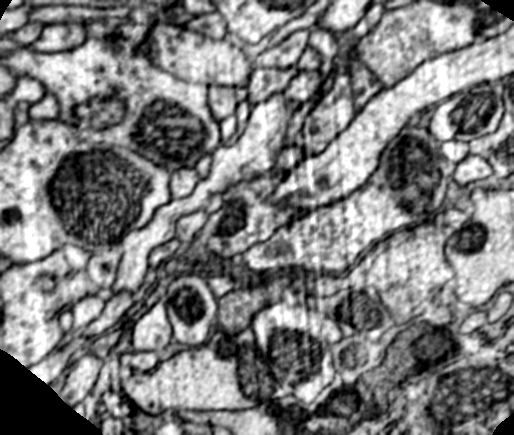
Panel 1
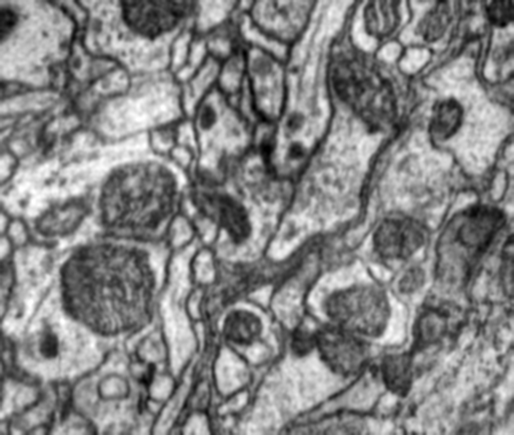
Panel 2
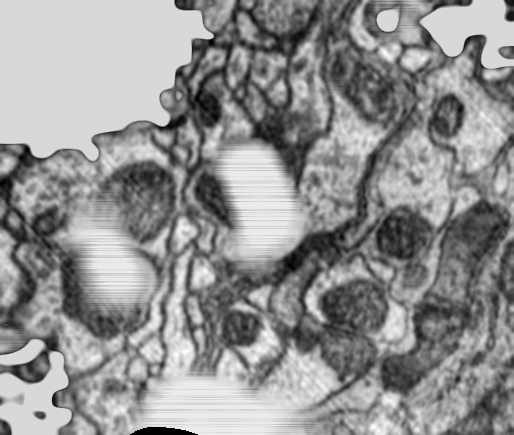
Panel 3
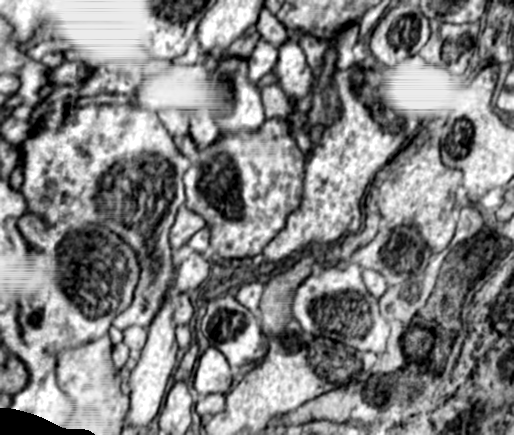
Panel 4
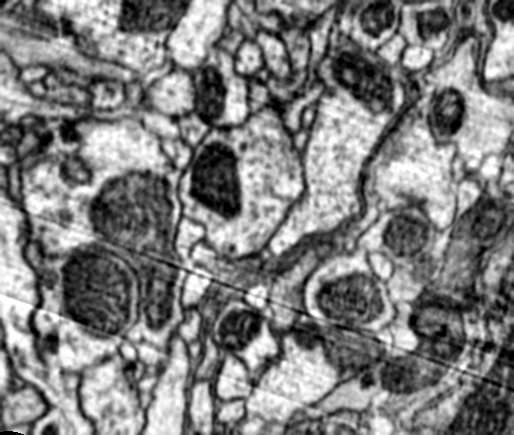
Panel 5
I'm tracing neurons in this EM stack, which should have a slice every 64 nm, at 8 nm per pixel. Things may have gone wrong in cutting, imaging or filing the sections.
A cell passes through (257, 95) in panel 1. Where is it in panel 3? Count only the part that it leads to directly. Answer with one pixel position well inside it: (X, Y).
(214, 60)

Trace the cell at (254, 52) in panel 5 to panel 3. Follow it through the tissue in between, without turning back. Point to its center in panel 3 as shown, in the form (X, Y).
(237, 69)

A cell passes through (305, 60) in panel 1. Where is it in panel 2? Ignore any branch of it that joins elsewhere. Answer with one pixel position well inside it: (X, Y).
(220, 48)

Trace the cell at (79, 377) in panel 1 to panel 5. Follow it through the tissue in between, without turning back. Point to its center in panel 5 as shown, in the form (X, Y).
(201, 407)

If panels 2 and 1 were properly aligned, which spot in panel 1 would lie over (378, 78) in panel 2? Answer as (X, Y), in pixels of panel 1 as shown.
(434, 165)

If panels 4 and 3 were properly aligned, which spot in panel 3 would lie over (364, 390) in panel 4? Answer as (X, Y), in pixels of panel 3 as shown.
(384, 376)

